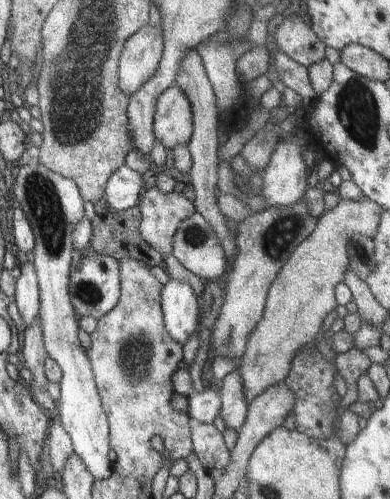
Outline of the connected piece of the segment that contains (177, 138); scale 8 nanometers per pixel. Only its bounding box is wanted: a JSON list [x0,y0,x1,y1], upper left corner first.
[154,84,193,148]

